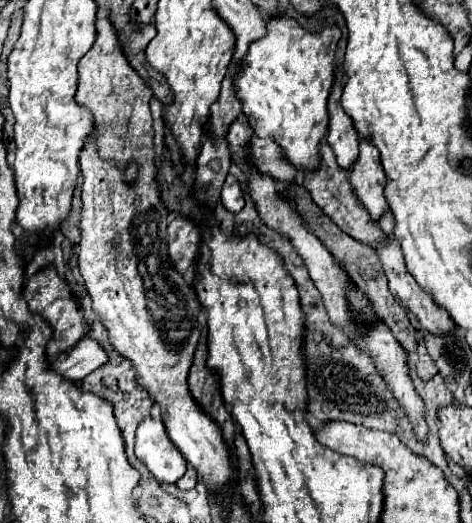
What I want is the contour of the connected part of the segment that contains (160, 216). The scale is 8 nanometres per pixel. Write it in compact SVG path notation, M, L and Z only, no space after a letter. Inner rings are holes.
M108 17L96 19L96 41L92 49L78 63L78 91L76 101L94 115L94 129L86 147L80 155L80 169L84 177L82 185L82 217L80 217L80 273L84 277L86 289L92 297L92 309L100 315L102 323L110 333L114 349L132 361L138 371L138 383L152 395L152 399L162 409L162 421L166 425L168 437L180 449L184 459L198 471L200 481L208 491L220 491L230 483L234 475L234 465L230 463L230 451L222 439L220 427L196 405L188 391L186 375L194 361L194 351L198 343L198 313L200 303L190 285L184 283L184 277L172 267L166 255L166 227L168 211L162 207L158 183L154 179L158 167L154 163L154 145L152 145L152 117L150 117L150 85L132 69L124 59L122 45L114 31L114 25ZM136 161L140 165L138 183L128 185L122 177L124 167Z

